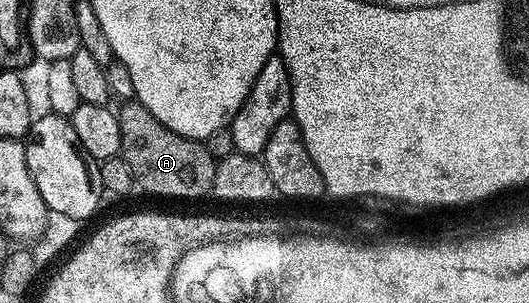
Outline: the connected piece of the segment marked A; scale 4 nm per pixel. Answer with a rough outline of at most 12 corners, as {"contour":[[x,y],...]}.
{"contour":[[145,106],[117,110],[121,158],[137,186],[194,199],[217,160],[166,129]]}

